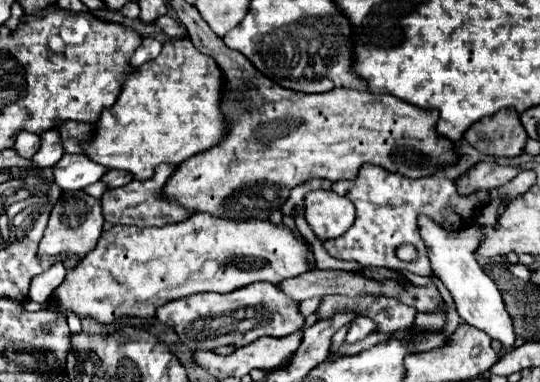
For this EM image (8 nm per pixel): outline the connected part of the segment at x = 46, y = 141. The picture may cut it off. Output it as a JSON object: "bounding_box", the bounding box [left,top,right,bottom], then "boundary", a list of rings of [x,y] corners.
{"bounding_box":[30,129,64,167],"boundary":[[[52,129],[50,131],[44,131],[40,135],[40,139],[42,139],[40,141],[40,149],[38,149],[38,153],[30,161],[36,167],[52,167],[64,155],[62,141],[60,141],[58,133],[52,131]]]}

